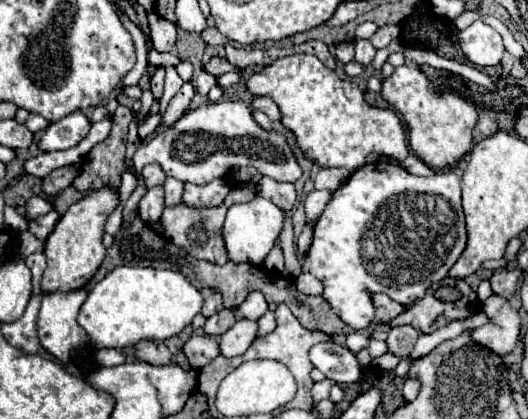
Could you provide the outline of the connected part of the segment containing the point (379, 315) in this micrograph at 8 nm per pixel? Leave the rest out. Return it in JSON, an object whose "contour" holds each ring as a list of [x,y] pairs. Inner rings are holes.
{"contour":[[[370,294],[370,300],[372,300],[372,304],[374,304],[376,314],[374,314],[372,324],[370,324],[366,330],[362,330],[366,336],[370,336],[370,332],[372,332],[372,328],[374,328],[376,324],[380,324],[380,322],[390,322],[390,320],[394,320],[394,316],[398,316],[398,312],[404,310],[404,306],[392,302],[386,294]]]}

